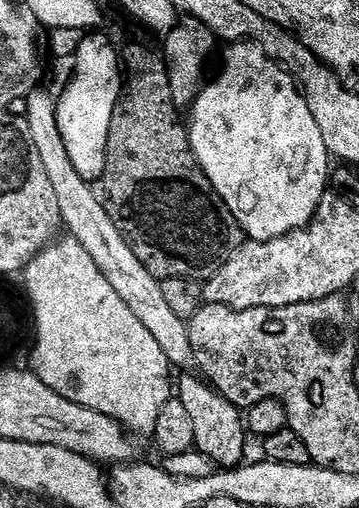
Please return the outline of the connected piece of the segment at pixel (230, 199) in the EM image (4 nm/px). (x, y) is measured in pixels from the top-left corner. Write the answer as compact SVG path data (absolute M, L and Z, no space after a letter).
M237 41L226 46L227 49L223 53L223 66L219 69L219 74L216 75L215 78L208 80L206 84L204 84L203 88L199 91L199 98L190 106L189 112L191 112L191 126L188 124L186 126L187 132L187 140L191 142L191 152L195 154L195 162L199 164L200 169L202 169L203 174L209 179L209 183L215 188L215 193L219 196L226 204L227 209L231 212L232 217L237 219L237 223L243 229L244 234L250 240L253 241L267 241L267 240L275 240L278 237L285 236L287 233L293 232L295 229L304 229L307 225L310 225L312 222L315 211L318 208L318 204L322 201L322 197L324 194L328 192L329 189L329 168L327 169L327 161L329 162L329 154L327 148L325 147L325 139L321 139L321 127L317 127L317 119L313 119L313 111L309 111L309 107L305 103L305 99L303 98L302 93L299 92L298 89L295 88L295 82L292 81L291 76L282 69L279 68L275 62L268 59L265 55L265 51L260 49L258 45L250 42L250 41Z

